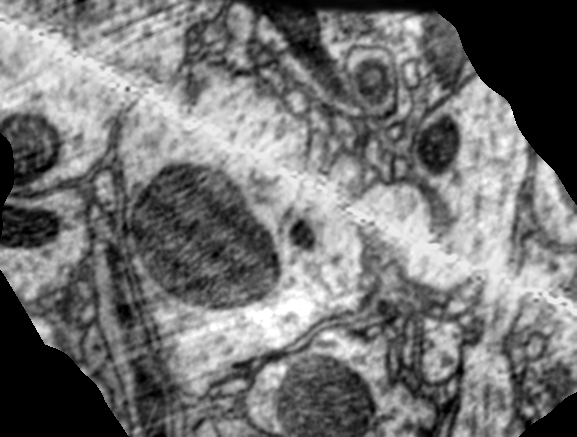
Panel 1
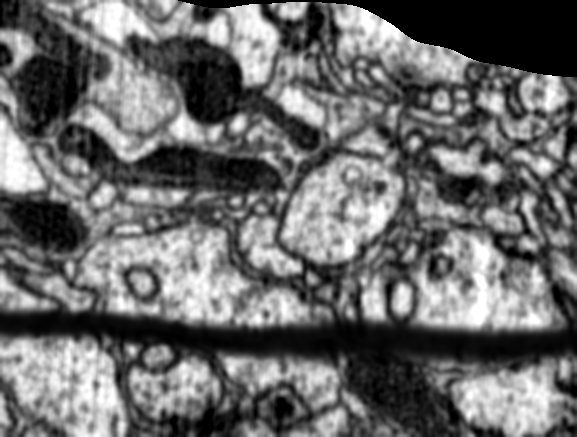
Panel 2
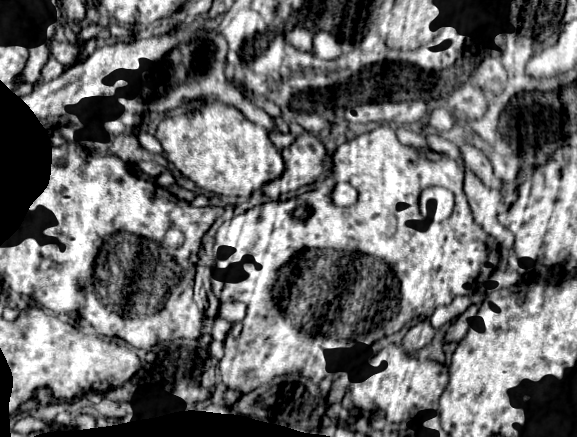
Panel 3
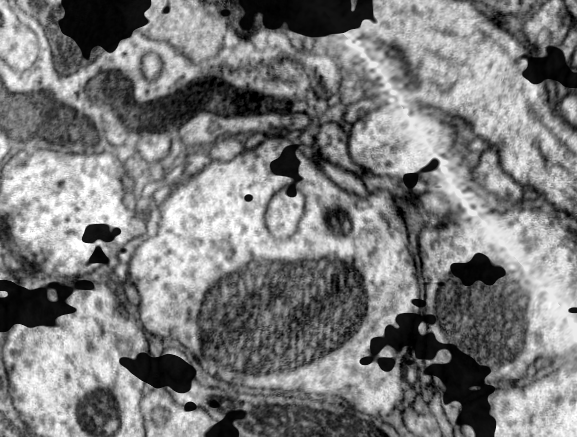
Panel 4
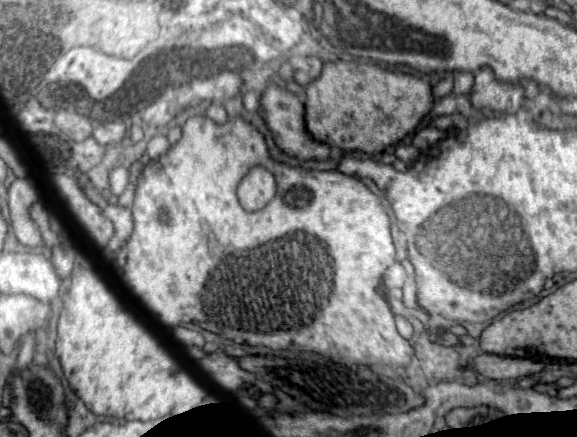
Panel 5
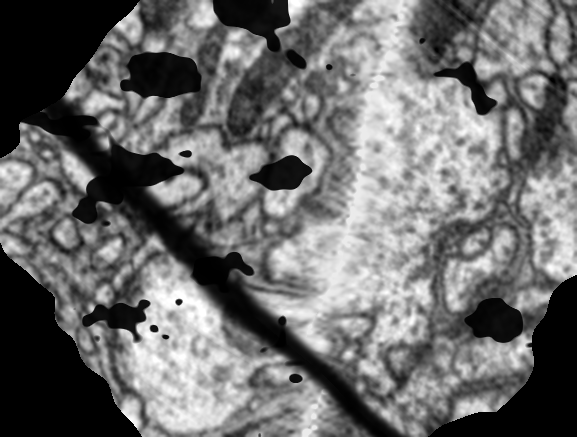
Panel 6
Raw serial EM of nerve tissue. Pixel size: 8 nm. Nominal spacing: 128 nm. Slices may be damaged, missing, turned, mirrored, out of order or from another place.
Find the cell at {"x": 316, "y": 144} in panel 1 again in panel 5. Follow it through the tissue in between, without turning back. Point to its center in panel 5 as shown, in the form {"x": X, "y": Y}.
{"x": 494, "y": 212}

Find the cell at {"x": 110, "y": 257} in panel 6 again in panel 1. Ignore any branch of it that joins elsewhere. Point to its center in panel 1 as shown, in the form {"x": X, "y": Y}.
{"x": 442, "y": 340}

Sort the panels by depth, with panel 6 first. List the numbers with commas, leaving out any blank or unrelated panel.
6, 2, 3, 5, 4, 1

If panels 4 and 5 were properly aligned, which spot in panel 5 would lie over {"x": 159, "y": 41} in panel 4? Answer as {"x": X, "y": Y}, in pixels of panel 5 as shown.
{"x": 90, "y": 45}

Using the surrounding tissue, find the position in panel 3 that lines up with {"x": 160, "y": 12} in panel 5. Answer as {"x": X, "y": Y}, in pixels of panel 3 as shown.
{"x": 377, "y": 24}

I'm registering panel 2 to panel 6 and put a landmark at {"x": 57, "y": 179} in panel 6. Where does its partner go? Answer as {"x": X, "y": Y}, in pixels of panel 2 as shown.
{"x": 513, "y": 119}

